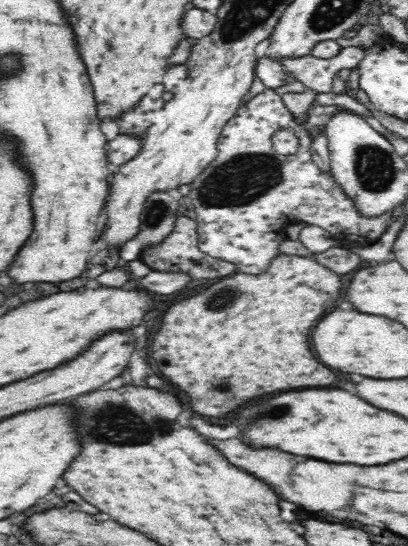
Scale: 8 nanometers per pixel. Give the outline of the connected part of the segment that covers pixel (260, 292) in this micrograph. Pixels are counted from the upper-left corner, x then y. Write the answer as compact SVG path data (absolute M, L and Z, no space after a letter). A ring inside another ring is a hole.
M279 253L259 274L236 271L173 302L155 332L151 361L189 394L193 410L205 416L221 416L245 400L269 392L333 384L333 370L317 358L283 358L283 352L309 352L311 356L311 344L307 344L311 328L335 308L341 288L341 276L319 264L315 255ZM299 334L305 346L297 346Z

